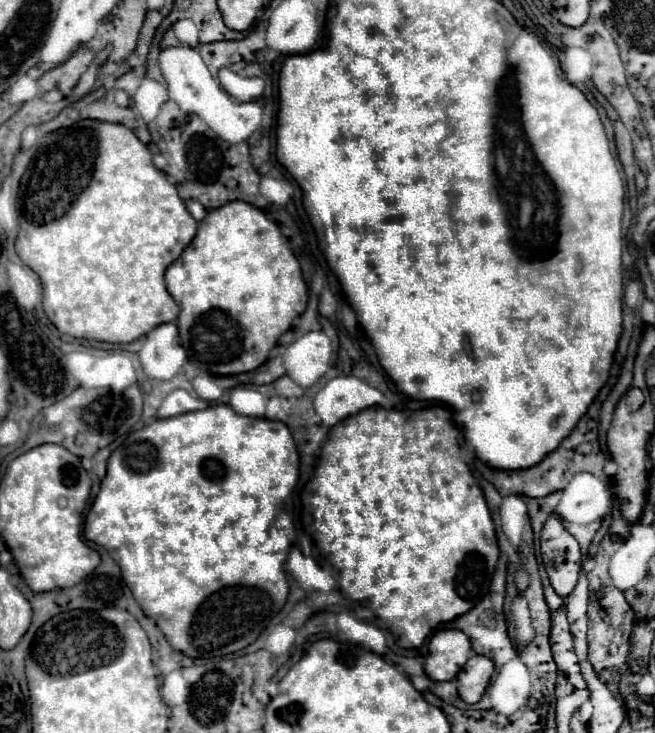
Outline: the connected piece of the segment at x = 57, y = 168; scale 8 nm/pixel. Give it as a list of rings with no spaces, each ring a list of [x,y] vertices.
[[[77,121],[71,127],[59,129],[43,137],[41,147],[35,155],[35,159],[29,163],[23,179],[21,179],[21,209],[23,219],[19,219],[19,235],[15,241],[15,251],[21,257],[25,265],[29,265],[43,283],[43,309],[49,321],[65,335],[77,337],[77,339],[89,339],[89,341],[105,341],[105,343],[131,343],[143,335],[147,335],[153,327],[161,323],[169,323],[177,319],[179,307],[175,305],[173,297],[165,289],[165,269],[181,257],[181,251],[193,241],[197,233],[197,221],[191,217],[191,213],[185,207],[185,201],[177,195],[177,189],[167,181],[167,175],[153,167],[151,163],[151,151],[137,139],[137,135],[117,123],[105,123],[105,121]]]

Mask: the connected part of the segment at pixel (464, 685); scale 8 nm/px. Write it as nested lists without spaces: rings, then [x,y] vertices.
[[[473,655],[465,663],[465,667],[459,671],[459,695],[465,703],[477,703],[493,675],[493,661],[483,655]]]

